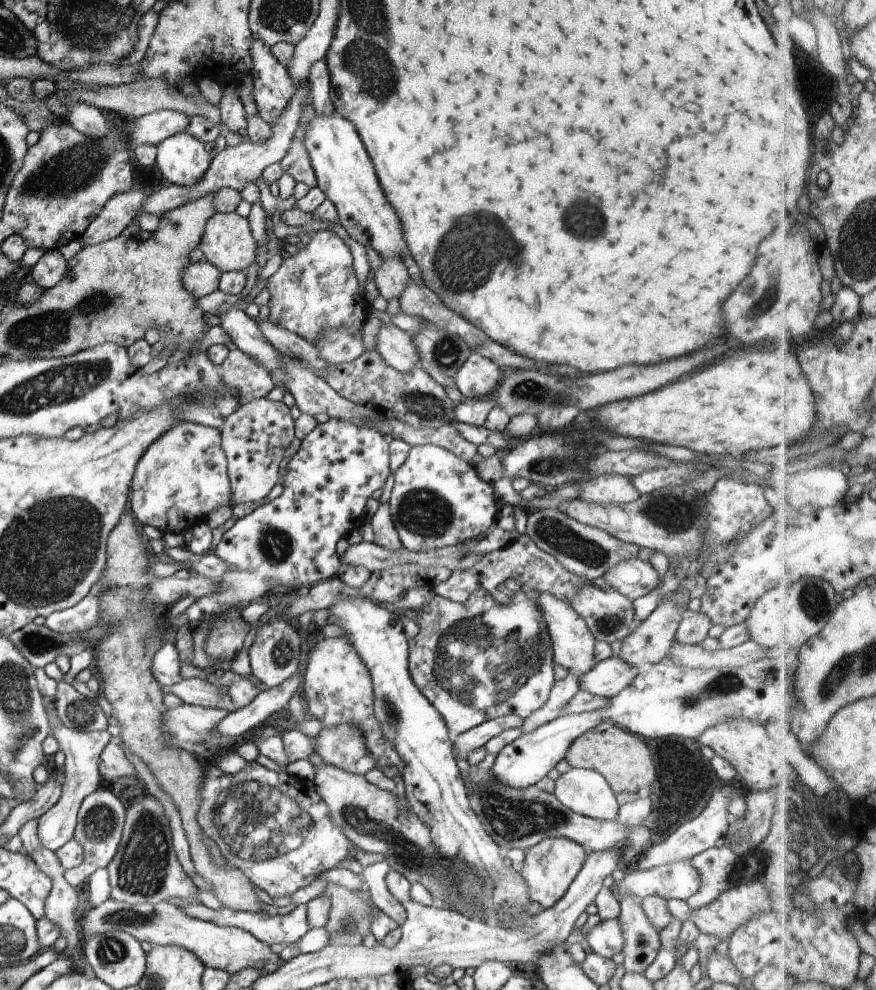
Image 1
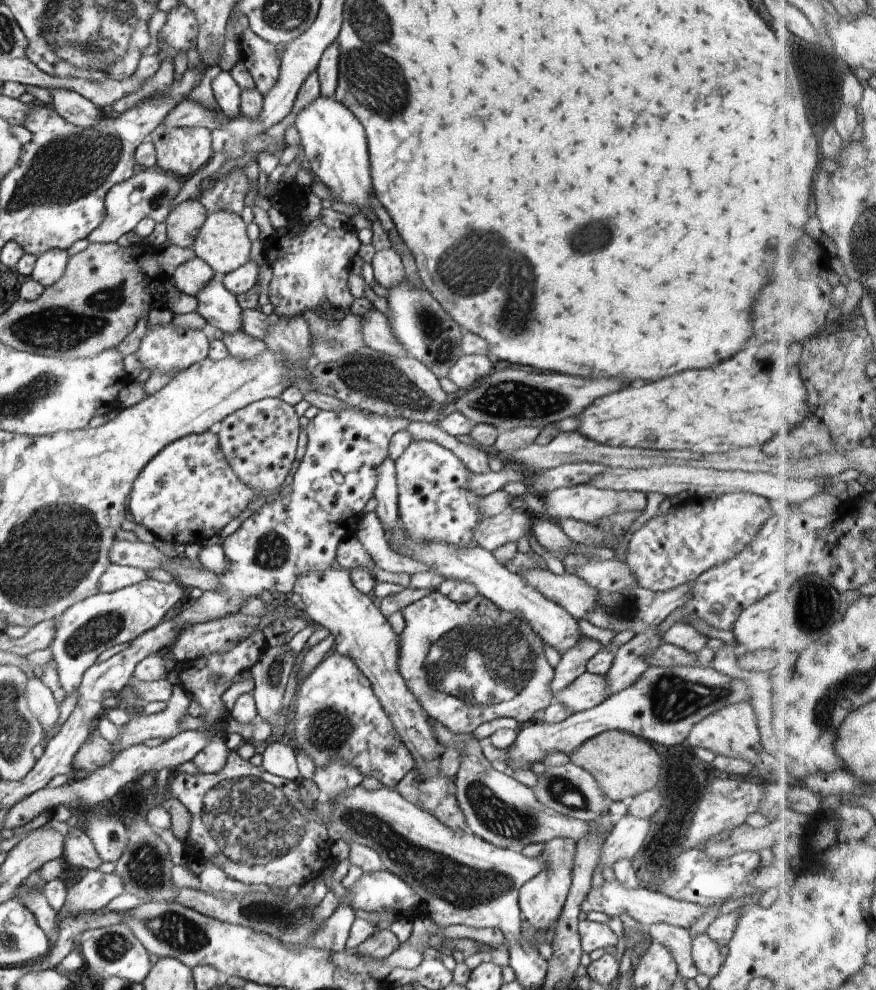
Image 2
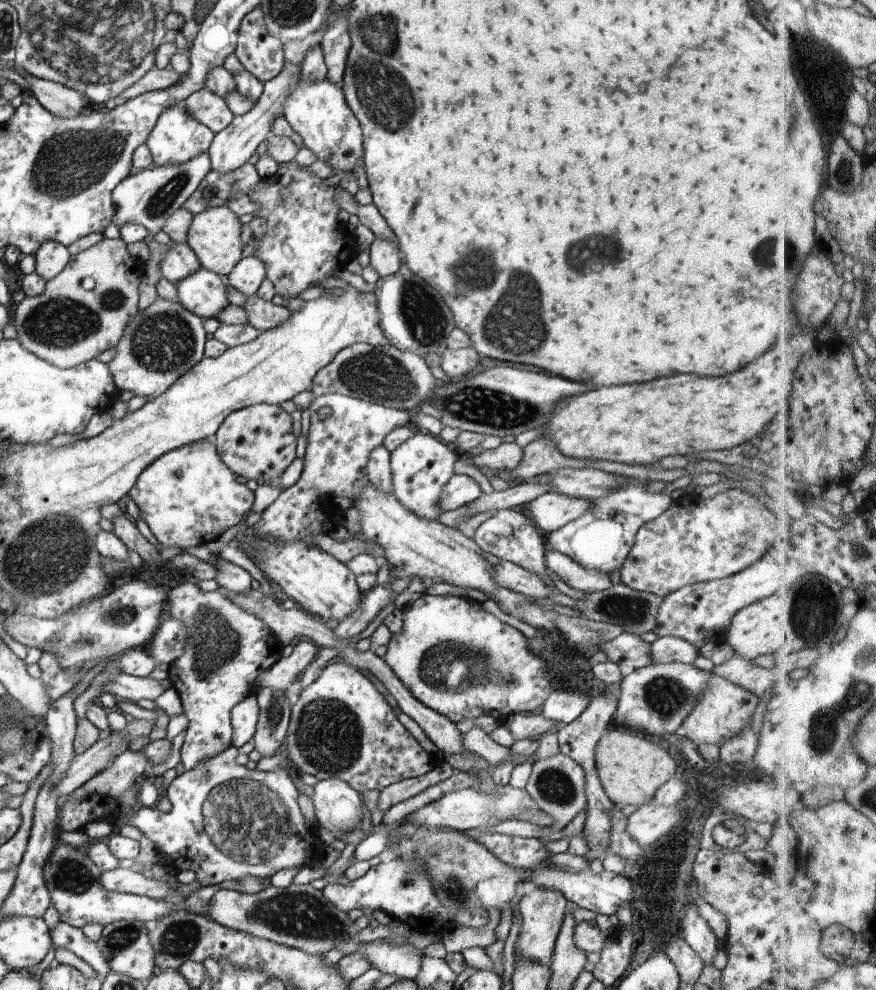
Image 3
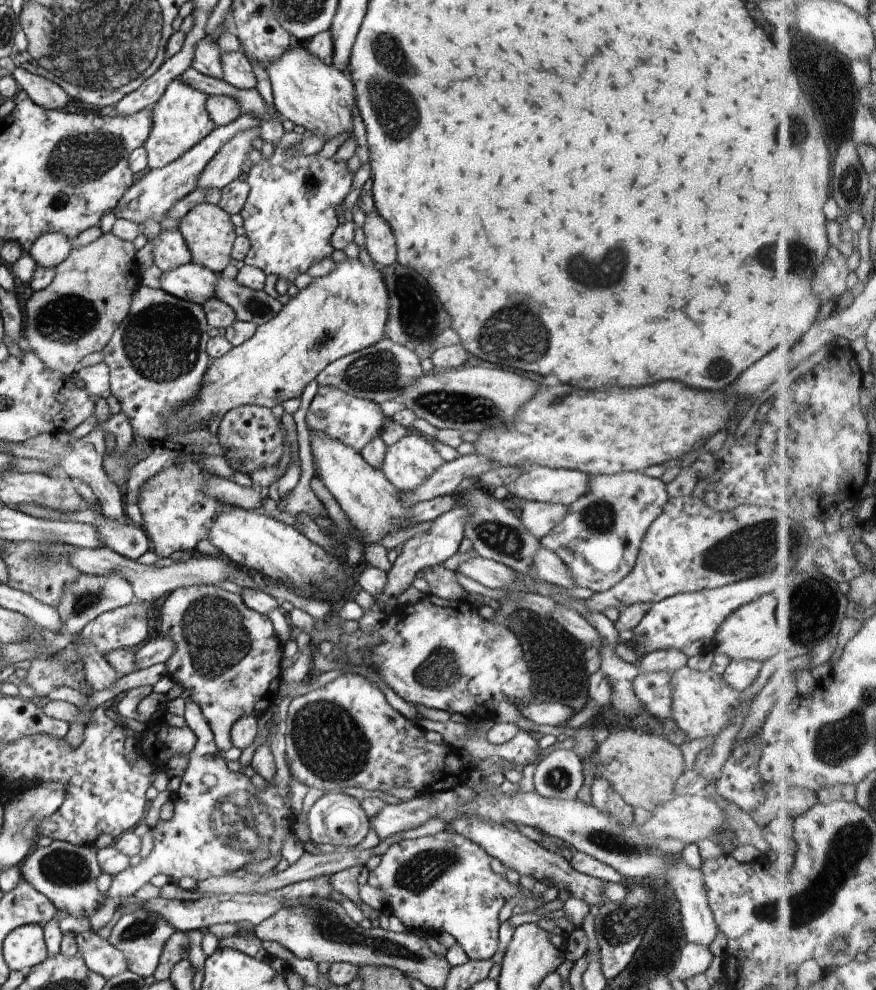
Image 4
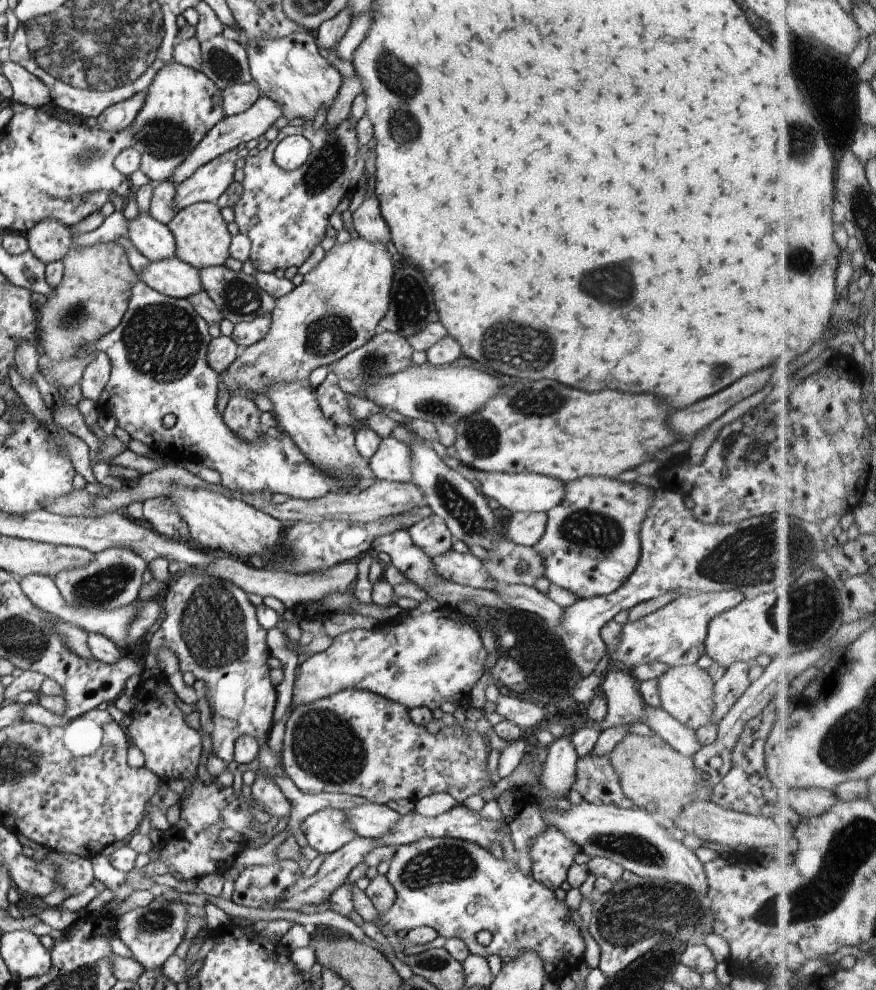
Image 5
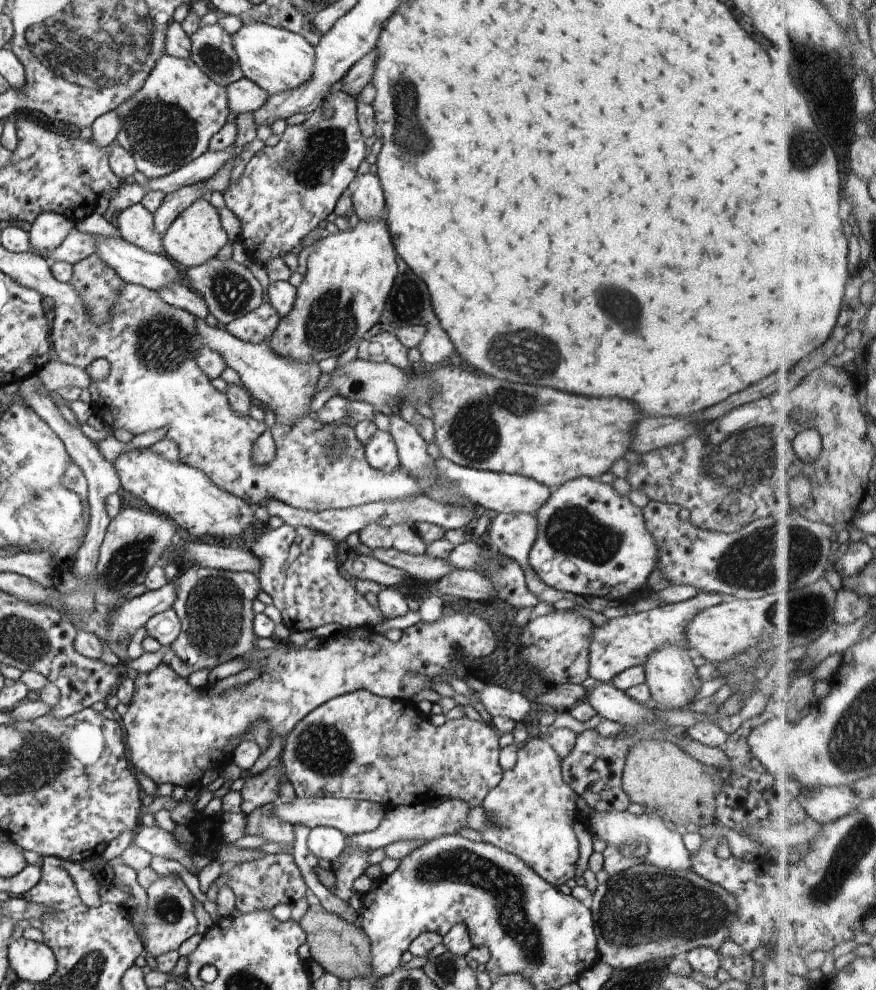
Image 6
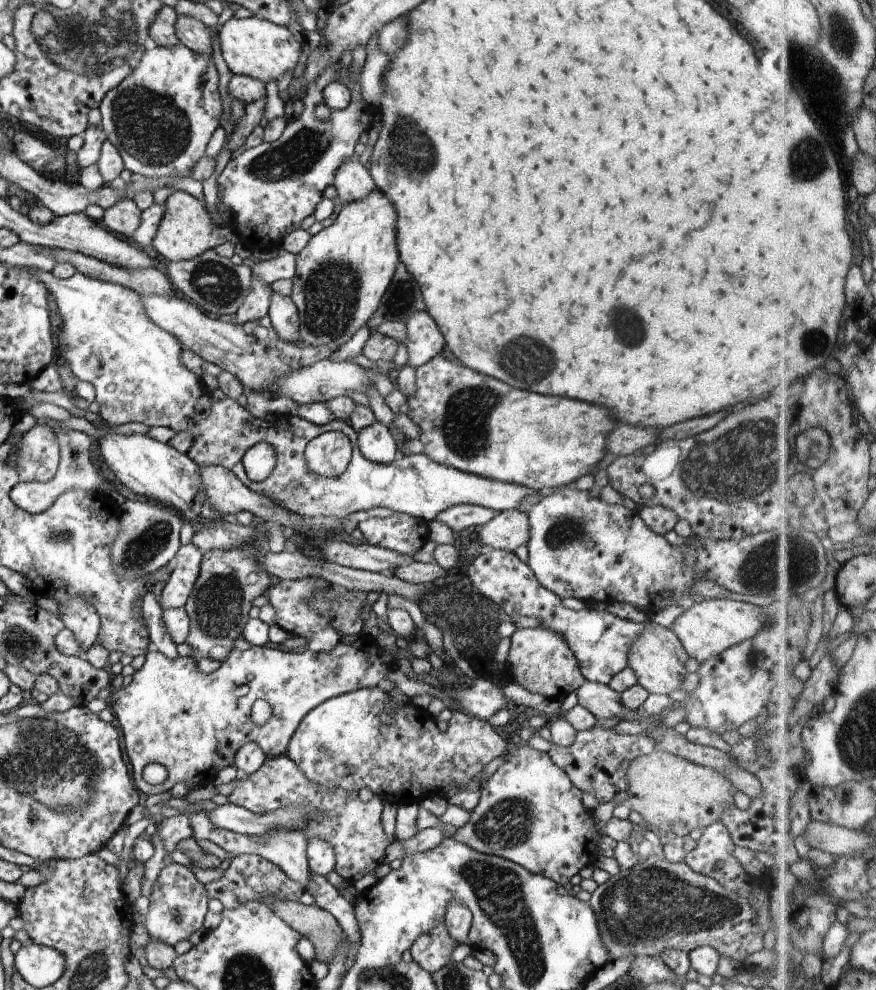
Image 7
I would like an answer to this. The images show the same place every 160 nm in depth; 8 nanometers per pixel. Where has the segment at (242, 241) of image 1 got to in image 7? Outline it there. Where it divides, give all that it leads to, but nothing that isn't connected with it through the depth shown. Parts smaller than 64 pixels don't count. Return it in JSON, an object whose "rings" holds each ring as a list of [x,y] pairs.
{"rings":[[[177,191],[166,200],[166,212],[157,228],[150,251],[163,261],[185,261],[200,256],[207,250],[214,249],[228,240],[224,227],[217,227],[206,210],[203,201],[186,191]]]}

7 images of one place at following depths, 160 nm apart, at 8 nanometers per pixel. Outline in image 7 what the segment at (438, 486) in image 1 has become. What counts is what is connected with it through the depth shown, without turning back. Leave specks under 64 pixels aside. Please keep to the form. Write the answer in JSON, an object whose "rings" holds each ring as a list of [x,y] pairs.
{"rings":[[[376,421],[357,433],[359,449],[366,460],[388,464],[399,457],[398,444],[387,426]]]}

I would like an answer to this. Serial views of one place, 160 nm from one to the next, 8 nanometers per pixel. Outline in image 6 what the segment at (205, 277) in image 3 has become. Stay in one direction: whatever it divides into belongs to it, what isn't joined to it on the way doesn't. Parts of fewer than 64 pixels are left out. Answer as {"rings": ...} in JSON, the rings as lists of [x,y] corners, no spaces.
{"rings":[[[96,235],[95,252],[104,262],[107,262],[126,283],[142,285],[153,291],[163,289],[170,283],[182,283],[184,275],[182,270],[165,255],[154,254],[134,246],[122,237],[104,237]]]}

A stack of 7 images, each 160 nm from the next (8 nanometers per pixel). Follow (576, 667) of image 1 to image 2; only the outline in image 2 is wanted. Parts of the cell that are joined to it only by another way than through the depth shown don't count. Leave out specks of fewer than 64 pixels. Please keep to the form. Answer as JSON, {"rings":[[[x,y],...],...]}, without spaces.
{"rings":[[[397,522],[397,528],[392,531],[386,529],[386,536],[388,538],[388,544],[397,542],[403,544],[410,552],[412,552],[412,559],[418,560],[427,566],[429,570],[438,571],[443,574],[446,579],[458,579],[461,581],[468,581],[475,584],[477,592],[482,596],[485,596],[488,600],[491,600],[496,606],[499,606],[503,611],[512,614],[514,617],[517,614],[516,610],[523,616],[522,622],[526,621],[534,630],[538,633],[545,642],[548,642],[552,648],[555,648],[561,656],[569,651],[573,646],[586,640],[588,637],[581,633],[580,627],[578,627],[578,621],[575,616],[572,616],[563,606],[560,606],[557,602],[551,601],[546,598],[539,590],[531,587],[524,579],[522,575],[514,574],[510,572],[504,565],[500,564],[498,560],[494,558],[490,551],[477,545],[474,548],[468,547],[452,547],[446,543],[415,543],[411,541],[404,533],[400,526],[400,522]]]}

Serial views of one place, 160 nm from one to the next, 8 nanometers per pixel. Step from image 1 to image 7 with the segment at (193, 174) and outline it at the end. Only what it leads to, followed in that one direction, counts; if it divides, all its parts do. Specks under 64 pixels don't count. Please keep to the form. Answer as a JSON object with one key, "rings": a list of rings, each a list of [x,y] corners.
{"rings":[[[182,44],[147,50],[131,75],[109,90],[99,106],[101,125],[107,139],[120,151],[125,168],[154,179],[172,175],[187,176],[199,158],[205,155],[210,137],[220,127],[222,100],[218,80],[214,63]]]}

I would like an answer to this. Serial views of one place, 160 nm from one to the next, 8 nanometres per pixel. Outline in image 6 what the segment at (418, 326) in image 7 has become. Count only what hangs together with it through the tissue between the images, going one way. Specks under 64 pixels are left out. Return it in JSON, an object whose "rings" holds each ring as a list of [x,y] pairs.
{"rings":[[[434,322],[425,327],[427,333],[419,344],[418,350],[426,364],[436,366],[436,364],[444,362],[446,358],[450,358],[454,354],[455,346],[448,333],[443,328],[440,328],[440,324]]]}

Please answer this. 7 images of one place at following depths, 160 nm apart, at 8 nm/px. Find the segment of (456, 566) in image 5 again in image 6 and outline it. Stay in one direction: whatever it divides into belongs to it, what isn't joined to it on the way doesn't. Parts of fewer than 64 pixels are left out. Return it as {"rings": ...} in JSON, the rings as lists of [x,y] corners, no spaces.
{"rings":[[[373,549],[371,555],[387,565],[406,571],[412,579],[427,583],[438,582],[448,573],[458,569],[446,559],[432,557],[428,554],[414,556],[394,549]]]}

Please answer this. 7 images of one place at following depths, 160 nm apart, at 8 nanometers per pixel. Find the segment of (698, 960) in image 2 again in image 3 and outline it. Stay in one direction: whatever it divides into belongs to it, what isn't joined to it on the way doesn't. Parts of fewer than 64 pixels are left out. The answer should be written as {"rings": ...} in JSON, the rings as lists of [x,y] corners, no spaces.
{"rings":[[[692,901],[688,904],[682,928],[686,942],[700,955],[705,966],[712,965],[712,960],[719,950],[717,937]]]}

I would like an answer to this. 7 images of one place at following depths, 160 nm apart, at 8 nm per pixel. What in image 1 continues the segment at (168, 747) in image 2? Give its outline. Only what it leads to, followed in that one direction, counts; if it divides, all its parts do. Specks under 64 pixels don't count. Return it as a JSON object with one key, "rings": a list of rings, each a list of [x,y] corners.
{"rings":[[[306,664],[300,665],[296,675],[286,679],[281,685],[270,691],[260,692],[244,708],[228,713],[219,722],[216,730],[217,735],[232,737],[240,741],[244,733],[261,728],[266,719],[274,717],[276,712],[288,706],[292,695],[296,692],[298,686],[302,684],[300,678],[302,678],[306,667]]]}

